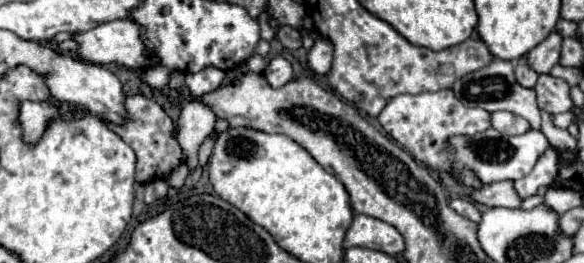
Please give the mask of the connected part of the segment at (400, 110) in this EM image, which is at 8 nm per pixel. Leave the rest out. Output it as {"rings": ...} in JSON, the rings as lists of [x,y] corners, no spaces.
{"rings":[[[436,91],[436,93],[418,93],[418,95],[398,95],[388,101],[384,111],[378,115],[384,131],[396,139],[404,149],[408,149],[418,161],[428,165],[434,171],[450,171],[452,151],[446,143],[450,135],[474,135],[490,127],[490,113],[484,109],[464,107],[454,93]]]}

